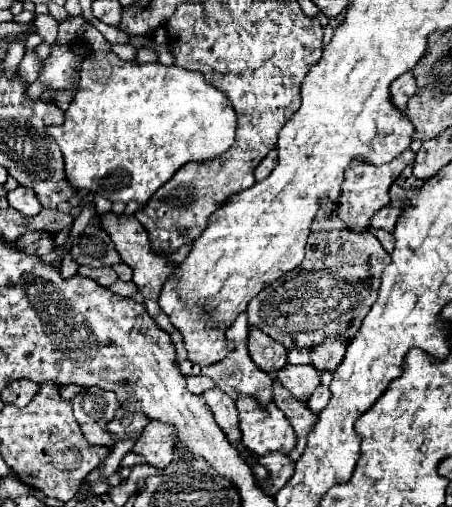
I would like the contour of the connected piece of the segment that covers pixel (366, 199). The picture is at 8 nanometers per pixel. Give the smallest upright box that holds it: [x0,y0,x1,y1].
[338,149,414,229]

